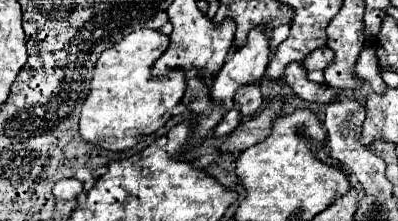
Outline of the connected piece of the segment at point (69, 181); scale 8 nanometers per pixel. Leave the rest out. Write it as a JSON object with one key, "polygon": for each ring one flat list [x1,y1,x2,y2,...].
{"polygon":[[63,178,57,180,53,186,53,196,57,200,75,200,83,192,83,184,75,178]]}

